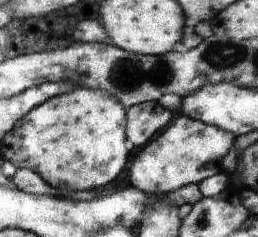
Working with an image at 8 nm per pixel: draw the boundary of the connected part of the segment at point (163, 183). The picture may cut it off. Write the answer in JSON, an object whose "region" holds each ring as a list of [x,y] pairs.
{"region":[[[178,113],[170,125],[161,130],[136,155],[130,165],[131,185],[152,197],[198,184],[218,171],[220,167],[218,159],[224,157],[232,145],[234,145],[233,132],[224,131]]]}

